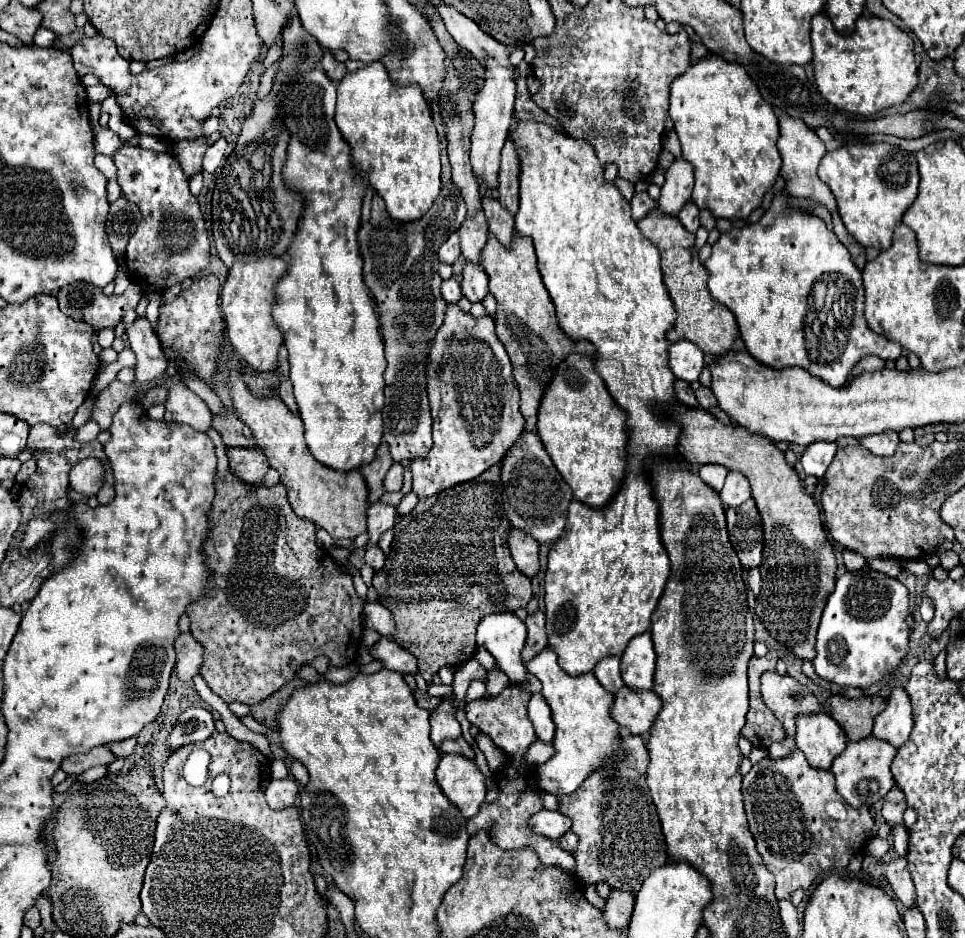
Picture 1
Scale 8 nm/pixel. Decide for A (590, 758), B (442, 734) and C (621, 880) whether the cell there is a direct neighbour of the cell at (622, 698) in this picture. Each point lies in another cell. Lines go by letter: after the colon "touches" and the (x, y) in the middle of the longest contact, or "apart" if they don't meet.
A: touches (612, 717)
B: apart
C: touches (635, 734)

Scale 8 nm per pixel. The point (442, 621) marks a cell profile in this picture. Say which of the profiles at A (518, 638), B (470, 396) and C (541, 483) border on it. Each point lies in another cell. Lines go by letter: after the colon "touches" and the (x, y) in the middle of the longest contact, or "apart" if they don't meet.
A: touches (484, 617)
B: touches (462, 482)
C: touches (500, 497)

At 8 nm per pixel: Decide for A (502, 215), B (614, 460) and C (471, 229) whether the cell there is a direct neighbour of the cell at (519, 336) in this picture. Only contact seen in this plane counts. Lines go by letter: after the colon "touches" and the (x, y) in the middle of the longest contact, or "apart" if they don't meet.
A: touches (500, 240)
B: touches (550, 380)
C: touches (483, 247)

